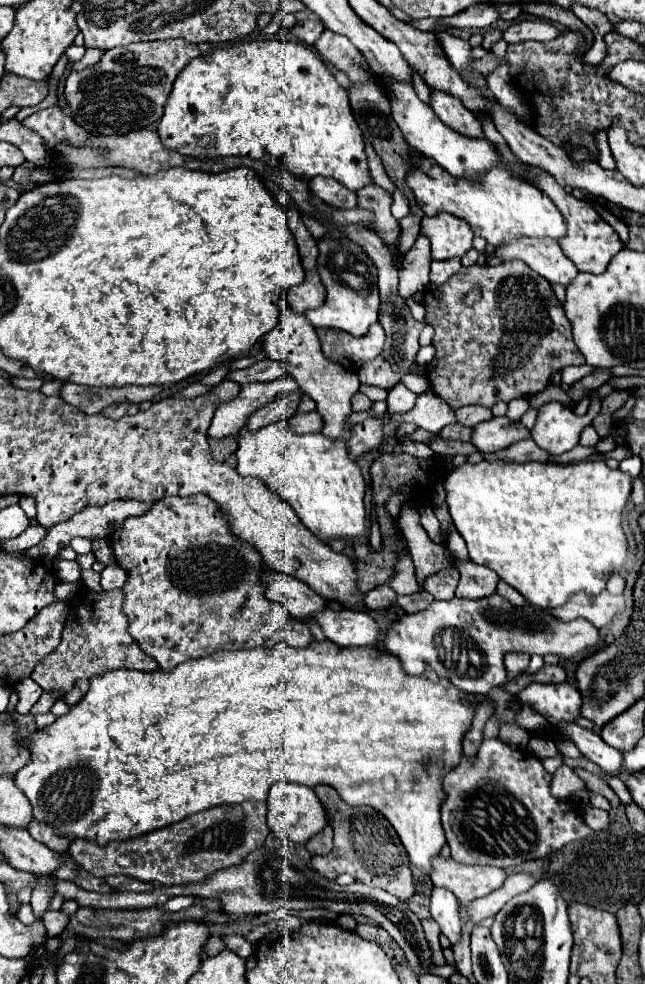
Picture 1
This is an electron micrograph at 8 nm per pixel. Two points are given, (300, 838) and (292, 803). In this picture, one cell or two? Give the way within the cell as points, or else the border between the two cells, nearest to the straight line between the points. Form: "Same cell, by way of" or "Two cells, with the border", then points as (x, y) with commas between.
Same cell, by way of (287, 829)

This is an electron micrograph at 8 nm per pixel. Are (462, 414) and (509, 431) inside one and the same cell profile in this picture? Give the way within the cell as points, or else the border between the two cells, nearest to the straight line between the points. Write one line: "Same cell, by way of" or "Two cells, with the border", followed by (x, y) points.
Two cells, with the border (471, 427), (473, 427), (475, 424), (478, 424), (479, 422), (486, 422), (487, 420), (494, 418)

